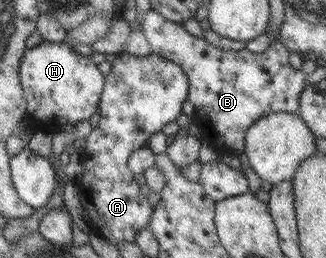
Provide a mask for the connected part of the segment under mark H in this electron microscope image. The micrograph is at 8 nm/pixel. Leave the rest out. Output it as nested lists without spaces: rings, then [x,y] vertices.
[[[43,41],[37,47],[28,48],[21,64],[21,81],[28,101],[28,114],[39,125],[65,125],[85,121],[95,113],[100,103],[104,76],[99,73],[91,55],[82,55],[73,50],[65,41]]]

